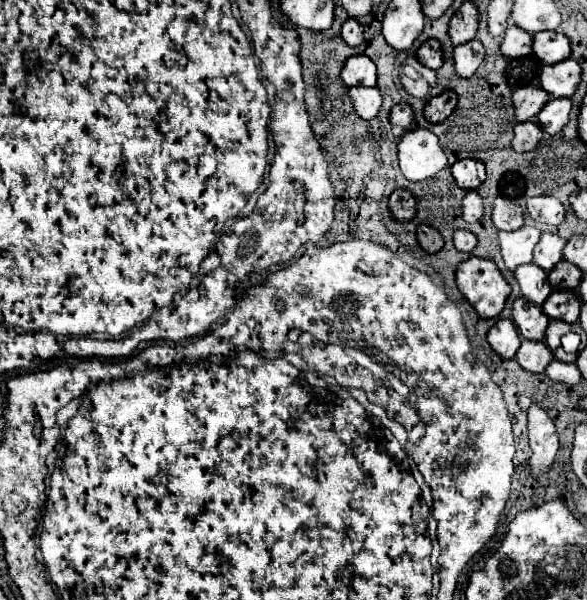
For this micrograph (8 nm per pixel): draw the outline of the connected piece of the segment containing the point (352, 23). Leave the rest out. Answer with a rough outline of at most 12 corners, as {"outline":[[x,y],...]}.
{"outline":[[357,20],[343,24],[341,36],[349,46],[361,44],[363,26]]}

